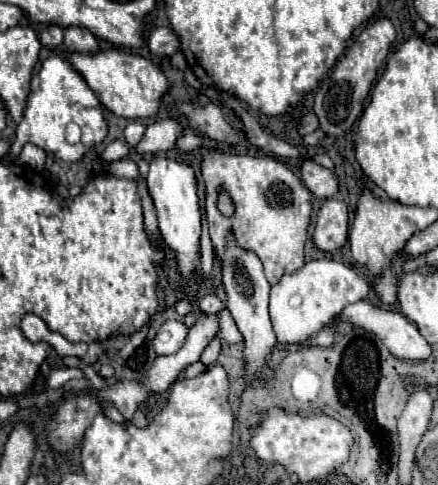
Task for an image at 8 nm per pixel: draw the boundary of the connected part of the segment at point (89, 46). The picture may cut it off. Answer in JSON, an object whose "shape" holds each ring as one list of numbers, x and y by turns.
{"shape":[[67,28,63,46,71,52,81,52,81,54,99,52,99,42,87,28]]}

